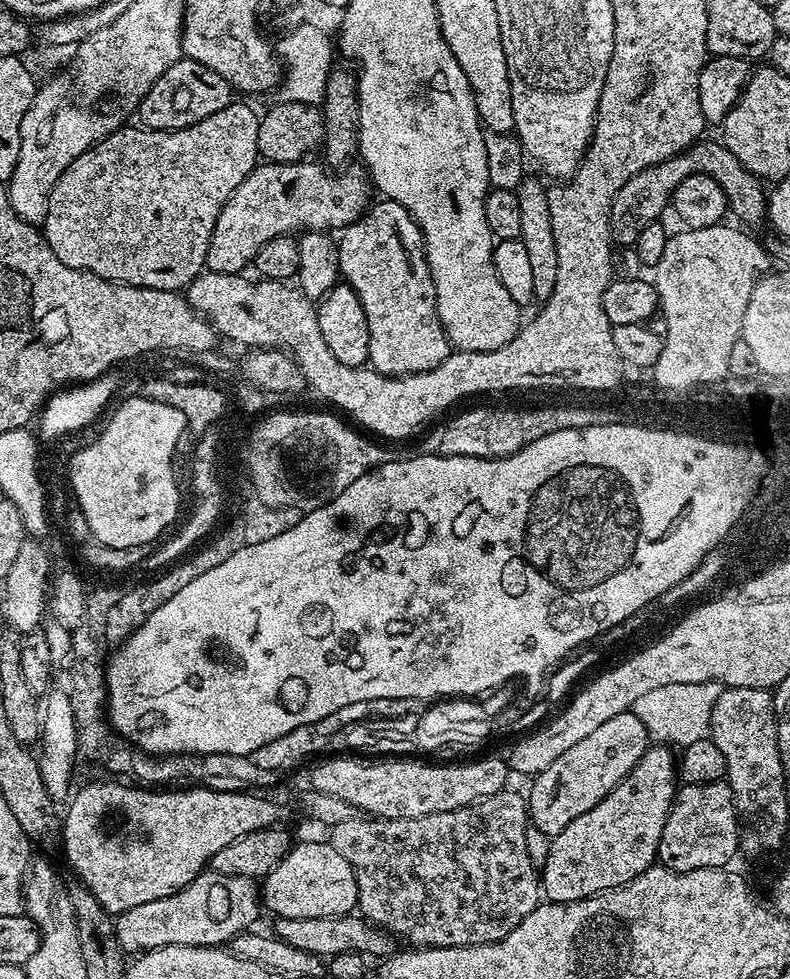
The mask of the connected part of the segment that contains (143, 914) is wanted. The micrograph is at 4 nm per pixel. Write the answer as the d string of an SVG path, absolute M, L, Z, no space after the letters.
M205 870L182 890L119 913L114 920L114 935L128 954L143 954L175 944L191 948L224 946L239 932L249 931L260 912L262 892L253 877L227 876Z

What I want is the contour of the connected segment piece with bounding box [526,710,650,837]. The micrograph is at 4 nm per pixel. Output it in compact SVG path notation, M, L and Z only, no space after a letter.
M631 710L610 718L610 722L602 722L598 730L570 746L566 754L561 754L531 781L532 789L526 792L531 827L550 837L566 830L578 814L586 814L586 810L598 806L598 802L602 802L602 798L606 798L606 794L610 794L614 786L634 770L649 746L646 726L638 722Z

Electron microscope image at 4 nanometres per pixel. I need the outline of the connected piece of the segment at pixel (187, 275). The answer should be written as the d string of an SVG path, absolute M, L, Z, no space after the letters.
M233 102L226 106L226 110L218 110L218 114L210 114L210 118L202 118L194 126L179 128L173 132L154 132L143 126L136 128L117 127L105 140L95 144L86 154L74 158L70 166L66 166L64 173L58 178L54 190L48 199L48 213L42 225L44 238L47 240L50 250L66 262L66 266L77 268L83 272L93 272L107 280L114 280L121 284L129 284L135 288L153 288L154 290L166 290L167 292L180 292L187 289L188 284L205 271L208 262L208 247L214 234L214 222L218 222L218 214L222 214L222 206L242 186L252 169L258 163L260 151L258 150L258 130L260 129L260 116L248 104Z

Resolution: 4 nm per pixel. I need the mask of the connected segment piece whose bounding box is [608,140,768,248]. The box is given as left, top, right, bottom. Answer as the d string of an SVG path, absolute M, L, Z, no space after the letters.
M697 141L678 155L663 160L660 164L647 167L622 186L611 204L611 214L608 219L611 238L617 247L633 247L642 230L655 223L665 208L667 210L676 188L692 175L710 176L718 182L725 192L731 215L734 214L741 221L738 221L741 225L756 226L765 221L768 194L763 181L752 172L746 171L745 167L738 162L738 158L731 154L723 143L706 141Z

